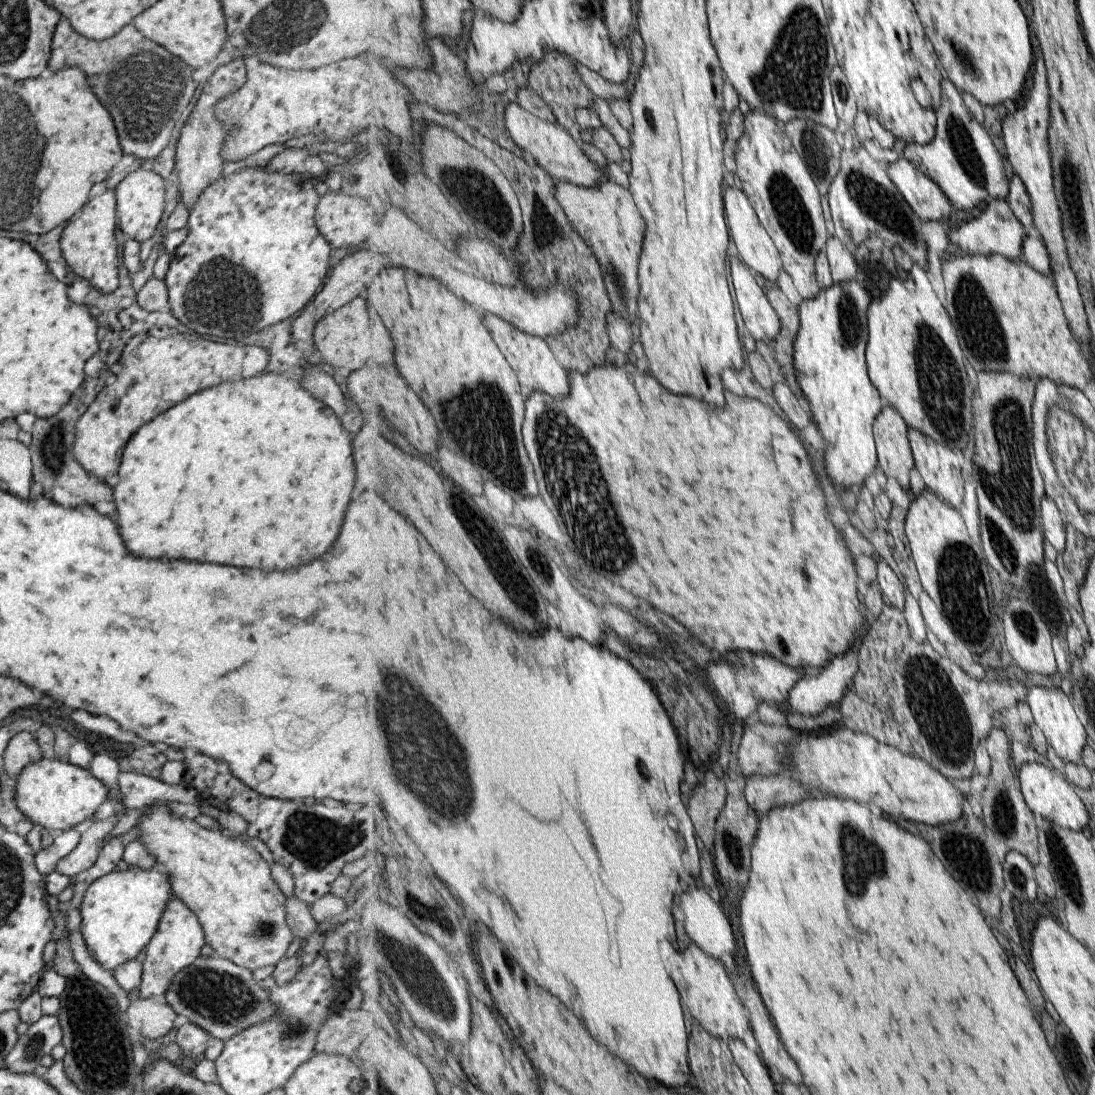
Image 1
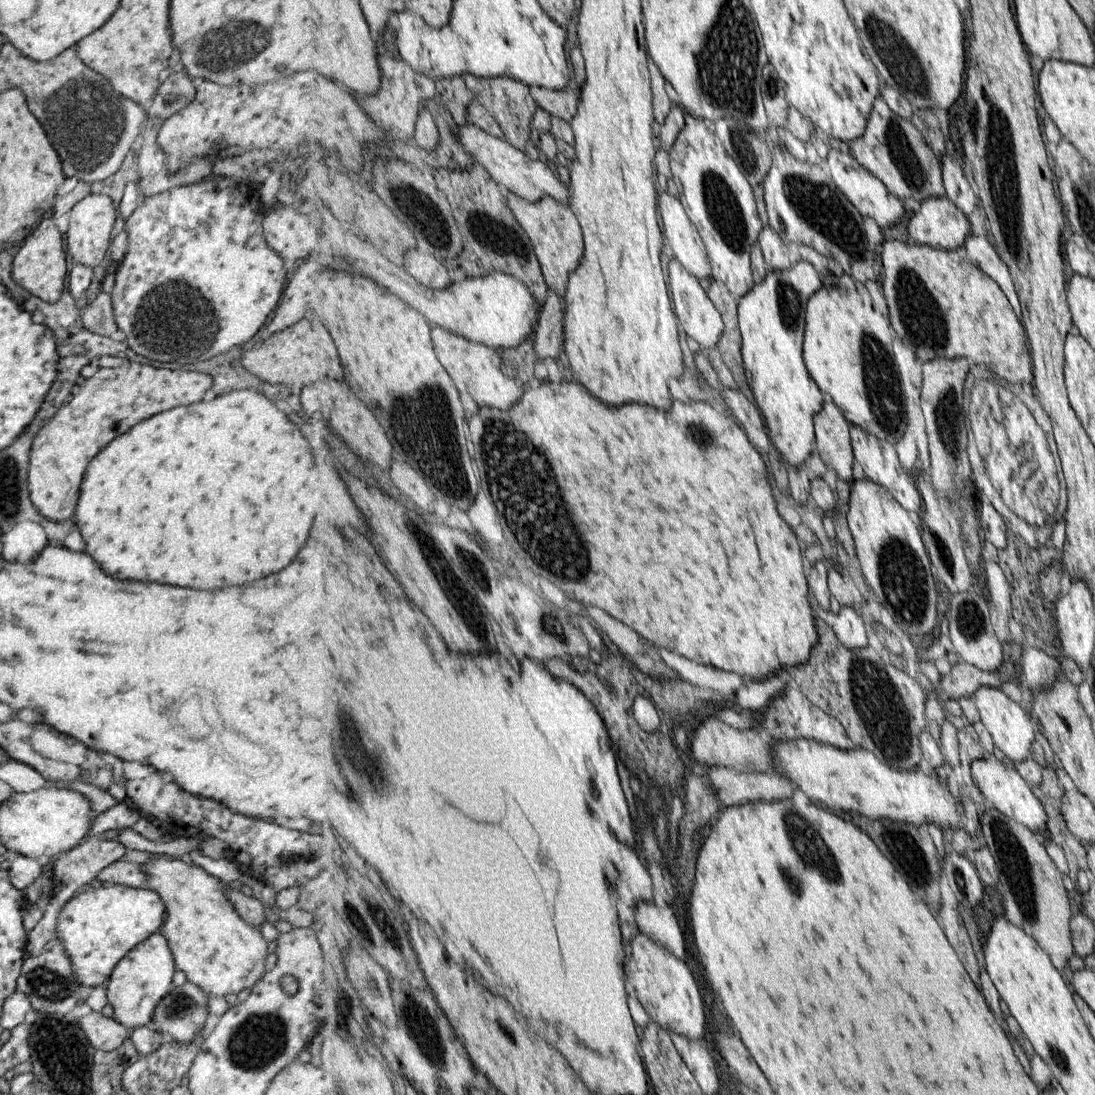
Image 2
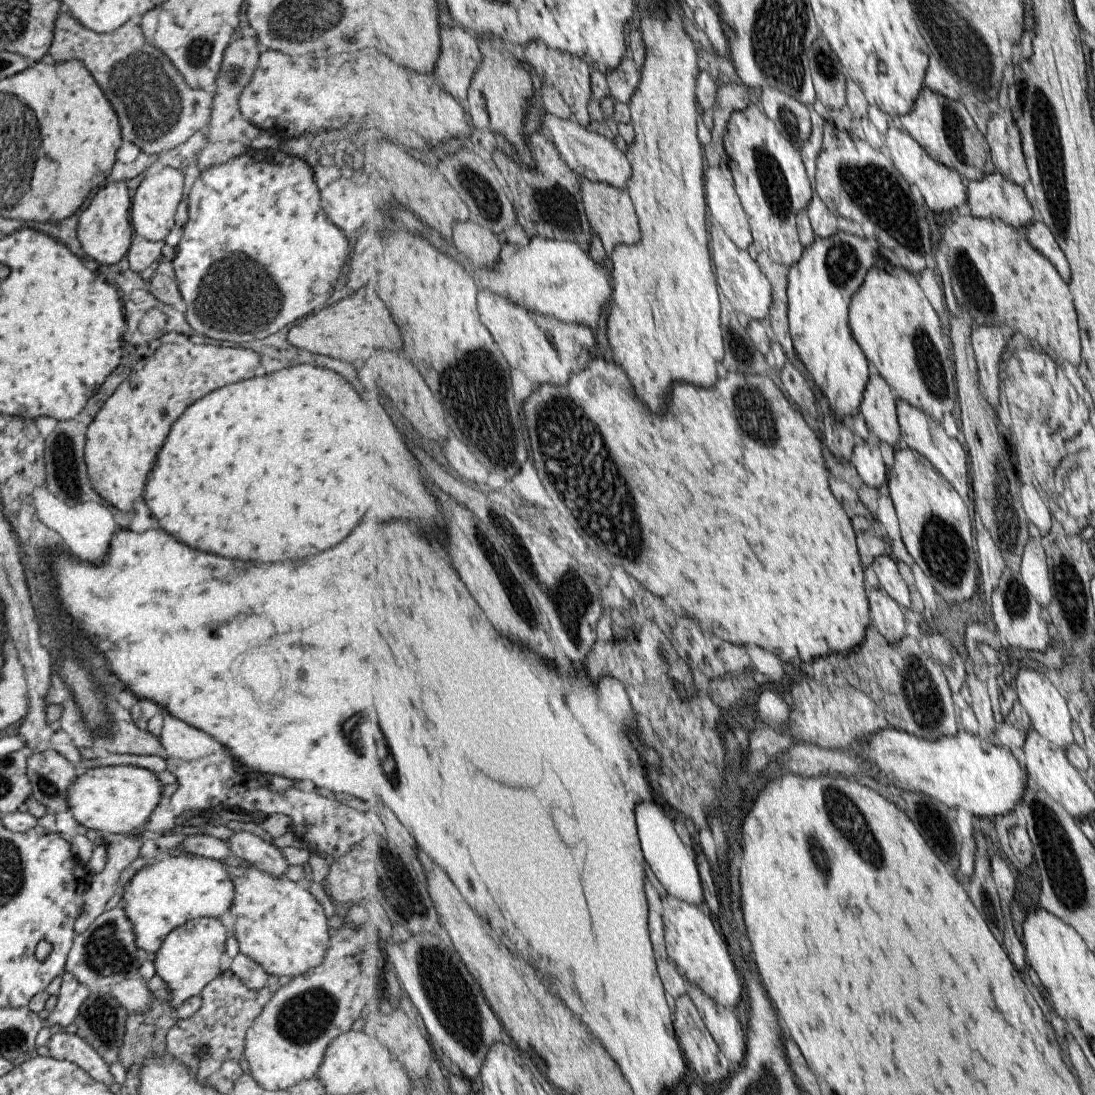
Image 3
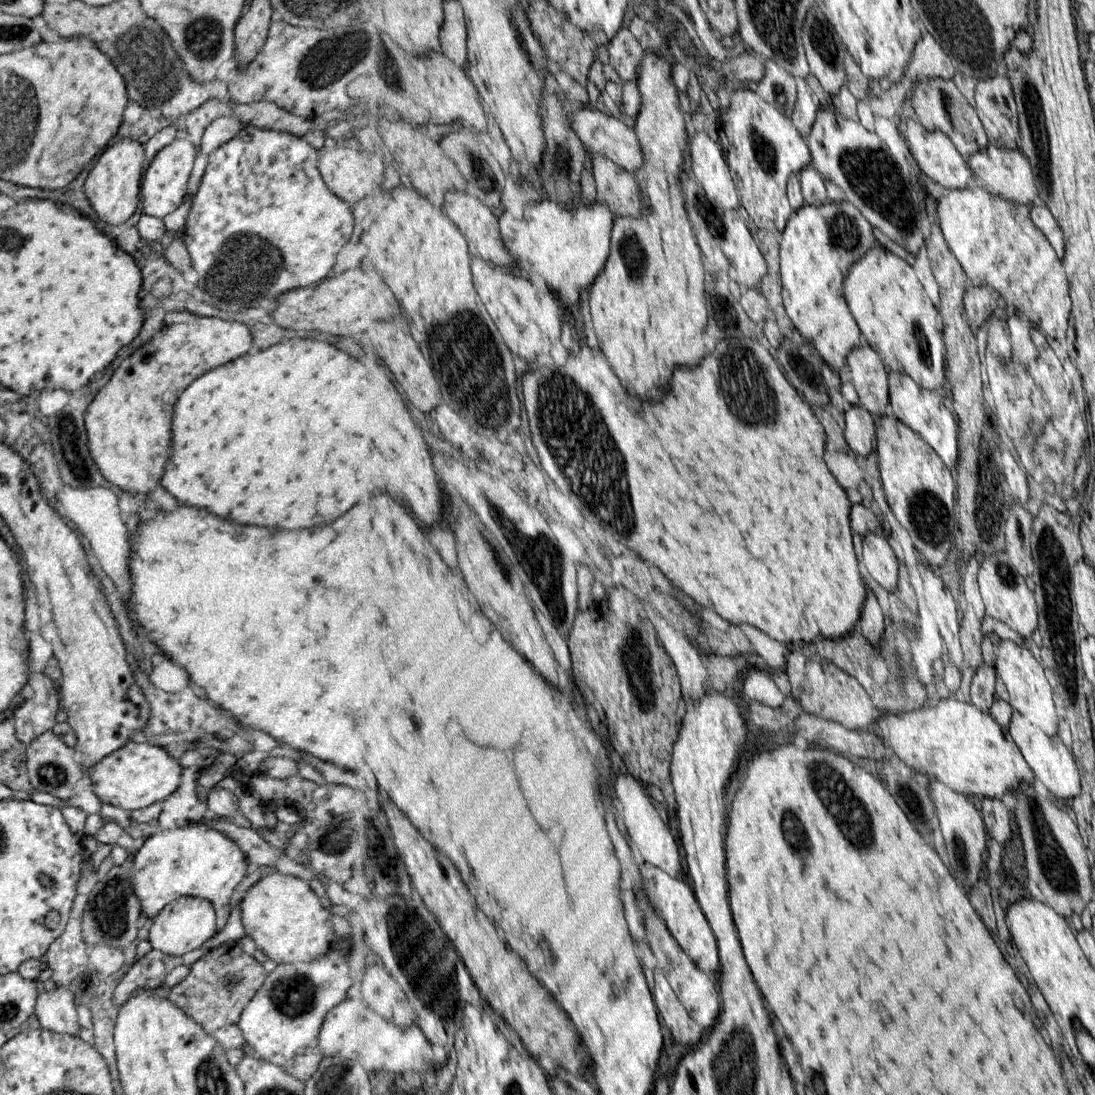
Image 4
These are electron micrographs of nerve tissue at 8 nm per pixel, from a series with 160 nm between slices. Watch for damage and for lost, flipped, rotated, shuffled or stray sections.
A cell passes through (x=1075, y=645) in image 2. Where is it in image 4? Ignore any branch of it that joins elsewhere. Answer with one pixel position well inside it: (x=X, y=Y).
(x=1086, y=601)

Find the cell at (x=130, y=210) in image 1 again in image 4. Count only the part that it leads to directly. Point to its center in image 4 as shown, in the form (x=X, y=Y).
(x=164, y=182)

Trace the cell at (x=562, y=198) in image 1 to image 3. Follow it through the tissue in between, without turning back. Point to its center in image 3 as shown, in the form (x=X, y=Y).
(x=614, y=218)

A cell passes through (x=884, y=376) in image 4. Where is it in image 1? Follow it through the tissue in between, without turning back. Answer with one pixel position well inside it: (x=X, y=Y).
(x=893, y=433)

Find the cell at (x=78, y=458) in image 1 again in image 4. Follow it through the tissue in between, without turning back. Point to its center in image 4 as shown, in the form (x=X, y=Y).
(x=127, y=425)

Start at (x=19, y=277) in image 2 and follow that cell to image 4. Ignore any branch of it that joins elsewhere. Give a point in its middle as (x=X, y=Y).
(x=111, y=189)

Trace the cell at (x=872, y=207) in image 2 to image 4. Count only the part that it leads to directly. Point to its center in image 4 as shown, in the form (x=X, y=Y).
(x=932, y=150)

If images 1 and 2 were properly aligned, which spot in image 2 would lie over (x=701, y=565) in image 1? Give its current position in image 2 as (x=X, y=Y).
(x=651, y=579)

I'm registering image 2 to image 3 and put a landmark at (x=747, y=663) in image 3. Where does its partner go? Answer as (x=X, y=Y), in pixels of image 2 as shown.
(x=699, y=676)

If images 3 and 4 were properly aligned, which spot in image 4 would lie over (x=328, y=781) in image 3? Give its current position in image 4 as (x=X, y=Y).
(x=318, y=758)

